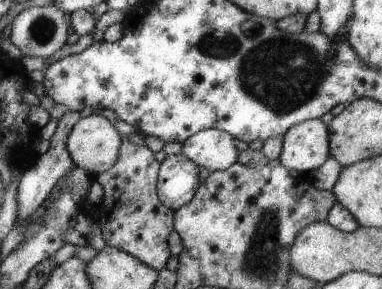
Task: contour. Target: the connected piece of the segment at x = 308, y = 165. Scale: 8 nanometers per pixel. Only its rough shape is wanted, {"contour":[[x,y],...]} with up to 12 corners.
{"contour":[[311,119],[284,136],[280,164],[301,176],[331,156],[329,124]]}

